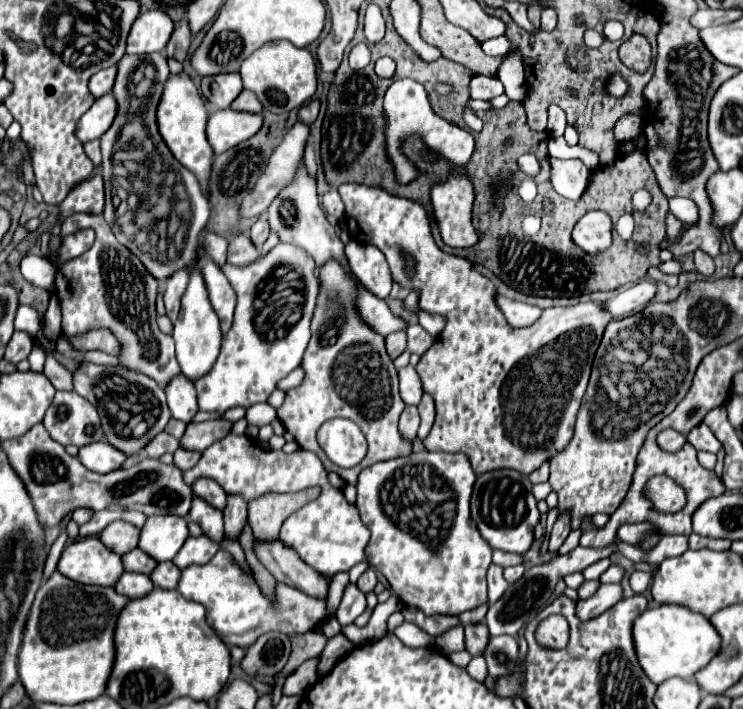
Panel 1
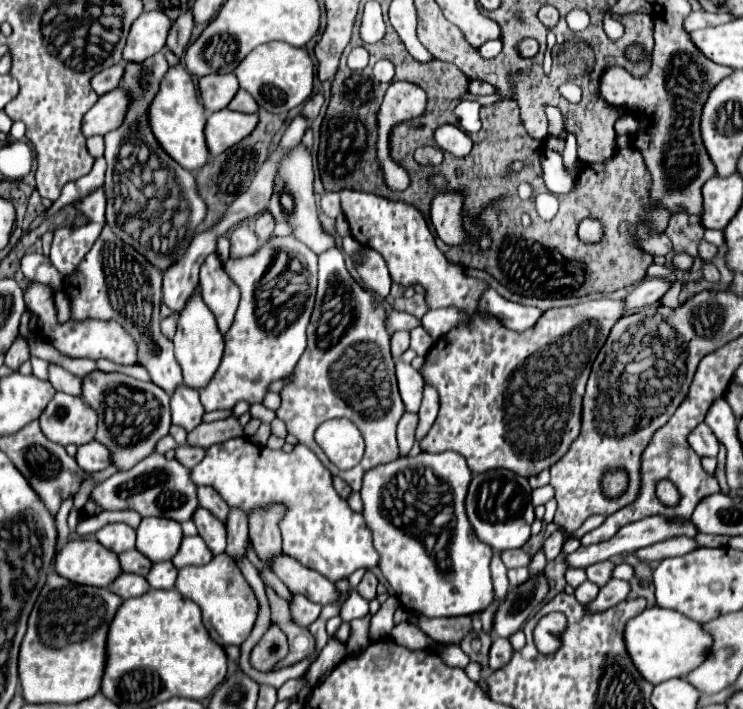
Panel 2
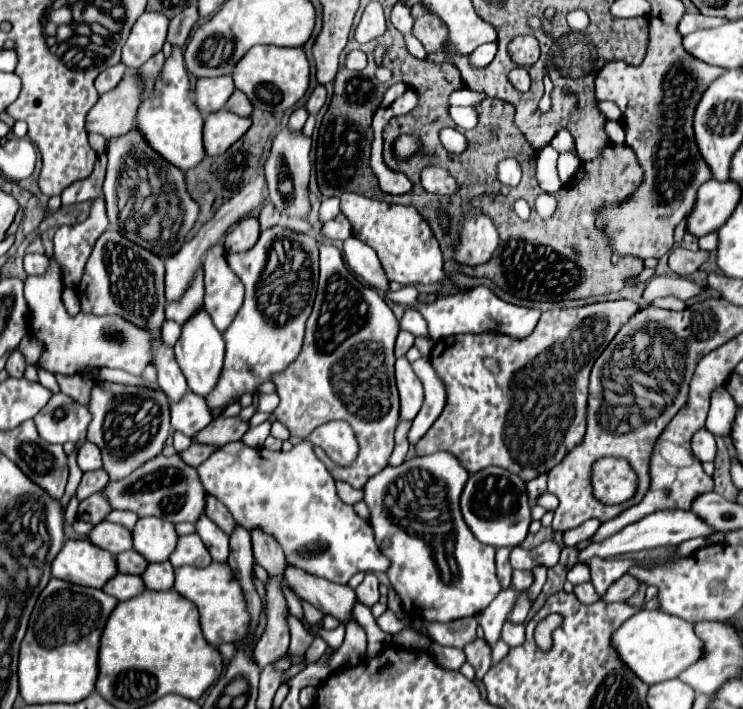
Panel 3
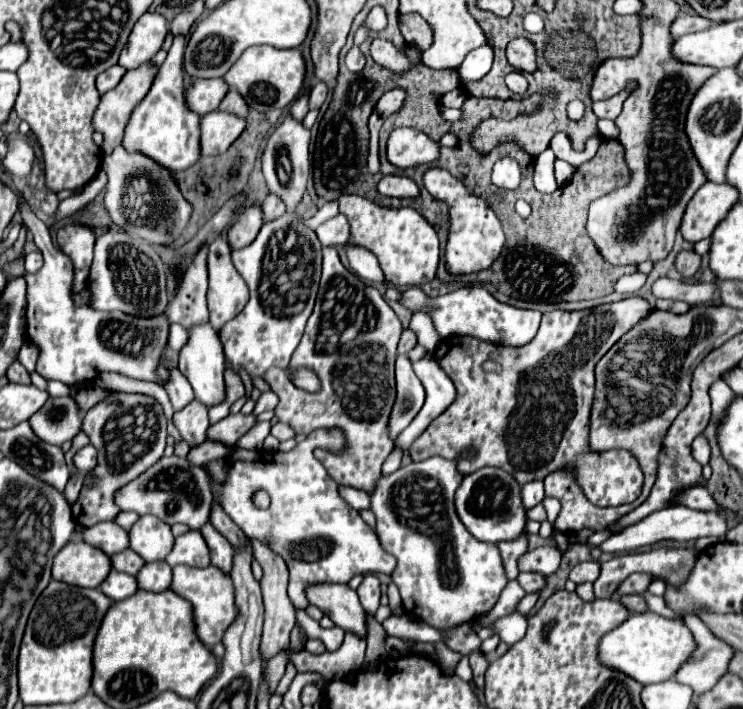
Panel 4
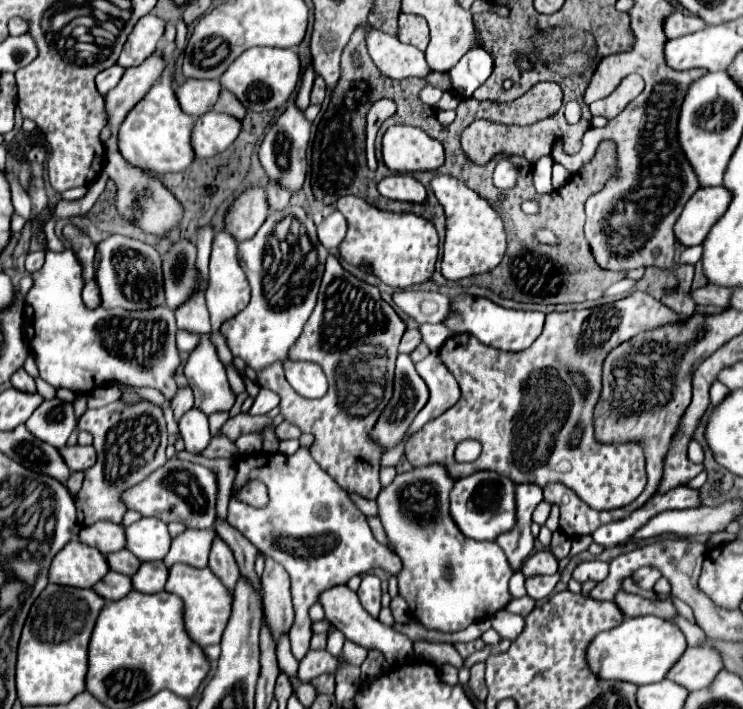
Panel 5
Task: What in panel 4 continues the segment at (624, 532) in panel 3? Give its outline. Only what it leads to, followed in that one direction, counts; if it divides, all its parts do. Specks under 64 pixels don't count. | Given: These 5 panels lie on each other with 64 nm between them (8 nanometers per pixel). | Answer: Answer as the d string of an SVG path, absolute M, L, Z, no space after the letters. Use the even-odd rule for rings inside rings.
M670 506L664 510L656 510L650 516L646 516L644 520L640 520L638 524L632 524L628 528L624 528L622 532L616 532L614 536L610 536L604 544L600 544L598 548L606 554L614 554L614 552L632 552L644 546L652 546L658 544L662 540L674 540L674 542L690 542L702 536L724 536L726 534L726 524L724 520L720 520L720 516L712 516L710 512L696 512L692 508L686 506Z

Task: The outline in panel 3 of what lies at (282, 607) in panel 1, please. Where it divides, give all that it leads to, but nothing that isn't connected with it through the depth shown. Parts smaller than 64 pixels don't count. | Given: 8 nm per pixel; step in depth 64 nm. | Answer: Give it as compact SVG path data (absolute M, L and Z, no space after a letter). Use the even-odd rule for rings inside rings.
M212 562L206 568L194 568L194 566L178 568L174 590L198 606L202 632L210 644L214 646L220 646L222 642L236 644L248 634L250 612L246 608L244 590L240 588L240 582L236 580L234 572L226 562ZM302 600L302 610L304 610L304 620L306 620L308 624L318 622L320 616L322 616L322 612L320 612L316 606L312 606L310 602L306 602L306 600Z

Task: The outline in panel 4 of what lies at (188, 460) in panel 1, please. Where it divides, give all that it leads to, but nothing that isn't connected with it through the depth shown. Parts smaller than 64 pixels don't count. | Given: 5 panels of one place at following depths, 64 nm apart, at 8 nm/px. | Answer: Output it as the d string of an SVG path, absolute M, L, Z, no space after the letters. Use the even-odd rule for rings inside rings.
M202 442L200 446L194 446L190 448L188 452L188 460L196 466L202 466L210 460L218 460L218 458L224 458L228 452L228 446L226 444L220 444L220 442Z

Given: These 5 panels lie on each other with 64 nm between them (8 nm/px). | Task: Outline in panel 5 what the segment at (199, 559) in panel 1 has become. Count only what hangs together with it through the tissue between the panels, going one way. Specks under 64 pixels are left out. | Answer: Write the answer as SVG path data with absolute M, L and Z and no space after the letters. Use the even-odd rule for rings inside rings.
M186 530L172 540L172 548L164 558L164 564L170 568L178 562L204 568L208 566L208 552L214 538L214 530Z

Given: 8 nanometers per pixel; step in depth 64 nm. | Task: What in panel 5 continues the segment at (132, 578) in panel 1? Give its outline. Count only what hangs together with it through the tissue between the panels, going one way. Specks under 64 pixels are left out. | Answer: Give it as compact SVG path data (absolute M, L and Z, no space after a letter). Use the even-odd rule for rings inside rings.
M110 570L104 576L104 580L100 580L100 584L94 586L94 592L100 592L100 596L104 596L106 600L120 600L128 592L132 592L132 580L124 574Z

